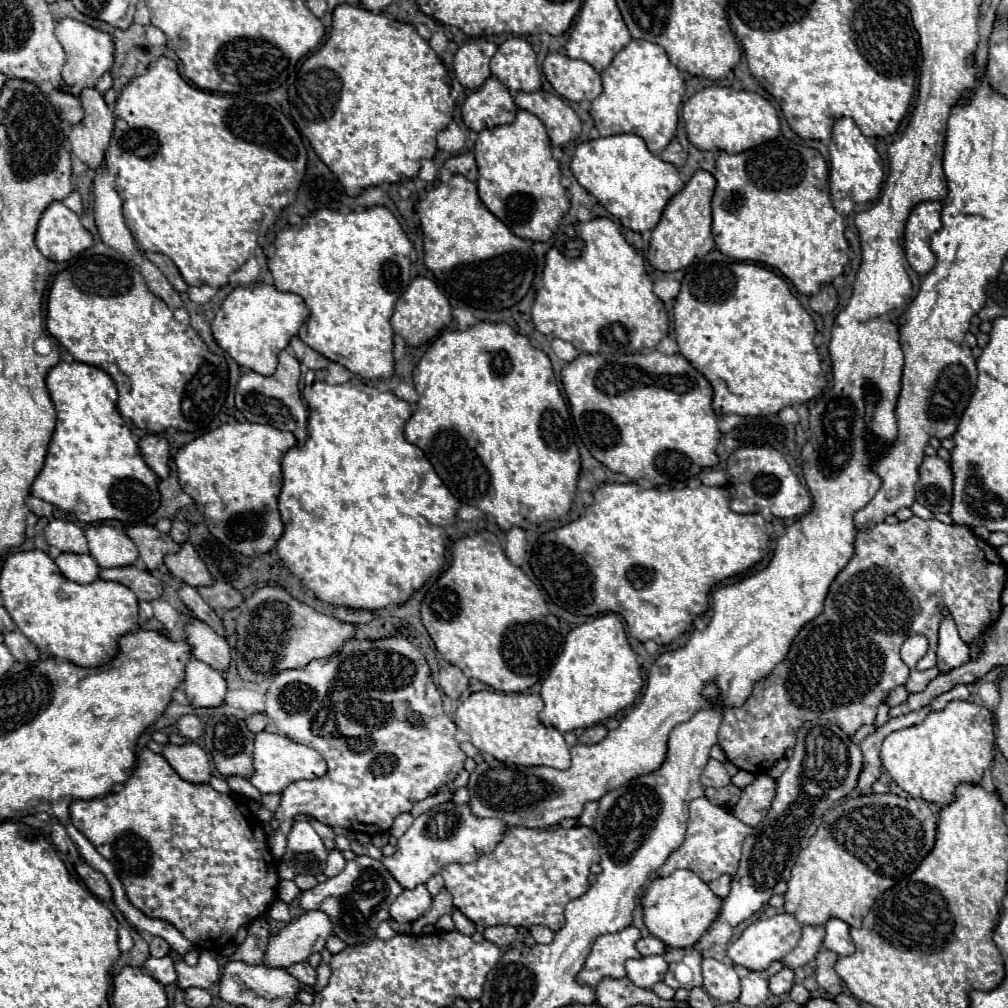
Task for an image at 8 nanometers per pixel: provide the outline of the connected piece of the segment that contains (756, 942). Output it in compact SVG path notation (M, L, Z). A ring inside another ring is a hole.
M775 914L771 918L759 918L757 922L749 924L743 934L729 946L727 954L733 960L733 964L745 966L749 970L763 970L767 968L771 962L781 960L789 950L793 950L797 946L801 938L801 924L797 922L797 918L793 914Z

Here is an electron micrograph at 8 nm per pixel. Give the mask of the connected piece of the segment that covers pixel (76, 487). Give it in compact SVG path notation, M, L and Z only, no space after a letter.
M59 362L47 374L47 390L57 410L57 426L47 450L45 466L35 478L31 494L37 494L37 498L75 514L81 522L121 520L127 524L139 524L143 518L155 512L159 506L157 476L143 462L127 422L117 412L117 390L109 374L83 362Z

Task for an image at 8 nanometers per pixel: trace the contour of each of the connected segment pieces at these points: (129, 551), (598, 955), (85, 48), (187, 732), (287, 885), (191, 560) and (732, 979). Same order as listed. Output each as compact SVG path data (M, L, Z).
M93 524L85 530L89 542L89 554L101 568L131 566L137 560L137 546L123 532L117 532L109 524Z
M635 926L597 938L585 966L577 974L577 982L595 988L603 978L625 978L625 960L641 956L635 950L637 938L641 938L641 932Z
M71 18L59 20L55 34L57 34L57 40L61 42L61 46L65 50L65 64L61 70L63 88L59 88L61 92L79 96L79 92L83 88L95 86L97 80L101 78L101 74L111 70L111 66L113 66L113 40L107 34L103 34L103 32L83 24L83 22L71 20Z
M193 714L181 716L181 718L177 720L177 730L179 730L185 738L189 738L189 740L197 740L197 738L203 734L203 726L201 726L199 718L193 716Z
M281 880L281 882L279 882L277 894L279 894L279 898L281 898L285 904L292 903L299 892L301 892L301 890L299 890L293 882L289 882L289 880Z
M185 542L179 552L167 554L165 566L171 570L173 576L177 576L179 580L183 580L185 584L189 584L193 588L213 584L213 578L211 578L207 566L203 564L203 560L199 558L199 554L195 552L195 548L189 542Z
M705 958L701 966L703 966L703 988L707 990L709 996L717 998L719 1002L735 1002L739 998L741 986L733 966L727 966L713 958Z

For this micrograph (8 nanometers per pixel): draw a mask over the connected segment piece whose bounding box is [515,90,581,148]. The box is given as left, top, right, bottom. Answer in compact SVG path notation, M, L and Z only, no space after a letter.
M517 92L515 94L515 104L519 110L527 110L535 114L547 128L551 146L567 146L573 142L579 132L581 132L581 120L573 112L573 108L555 94L547 92Z

